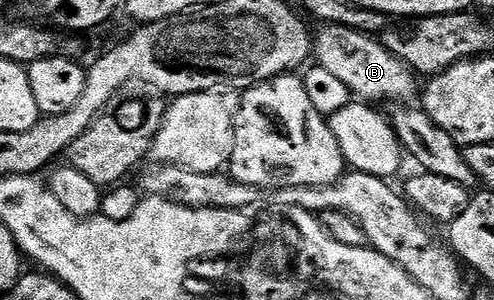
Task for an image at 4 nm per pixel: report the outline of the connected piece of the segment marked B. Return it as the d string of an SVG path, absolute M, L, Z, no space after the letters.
M323 25L318 29L320 31L316 30L313 35L314 62L329 69L329 73L334 73L350 89L352 96L375 105L379 105L382 99L396 99L399 105L403 105L411 101L414 95L416 98L416 76L411 68L393 57L393 53L389 53L389 49L378 38L348 27Z

